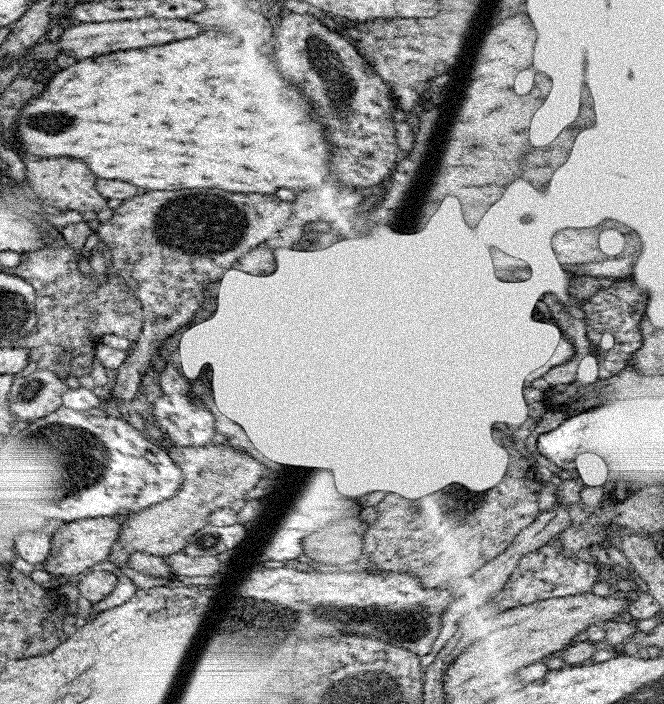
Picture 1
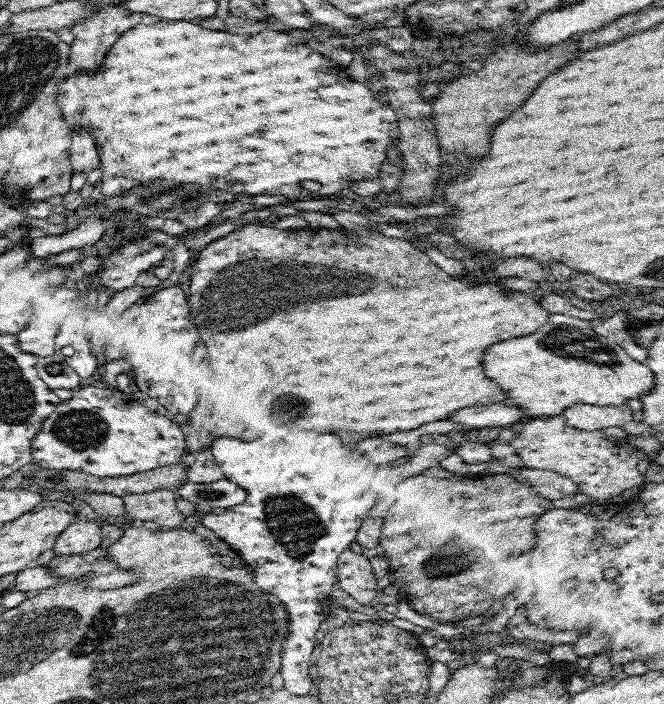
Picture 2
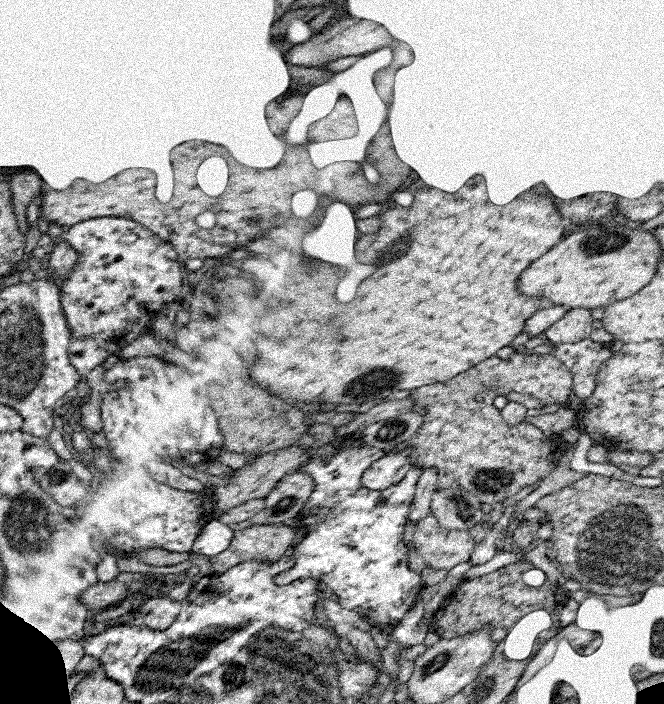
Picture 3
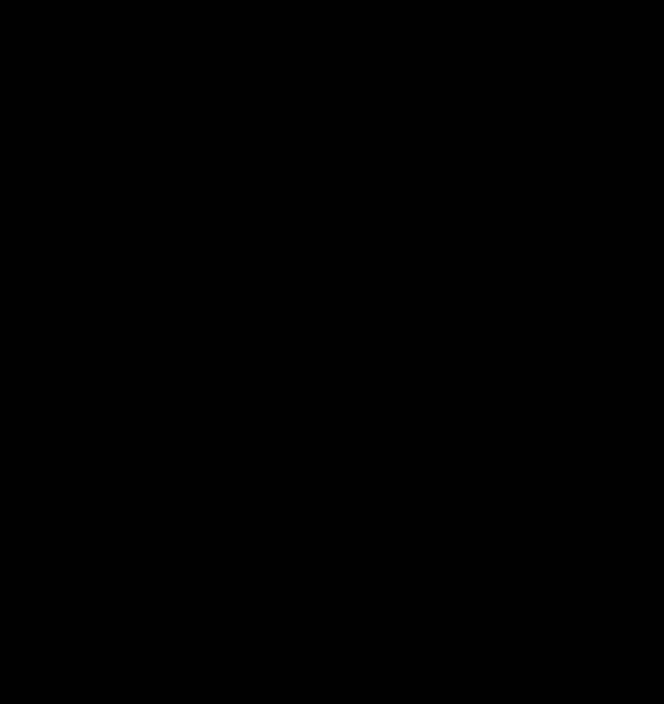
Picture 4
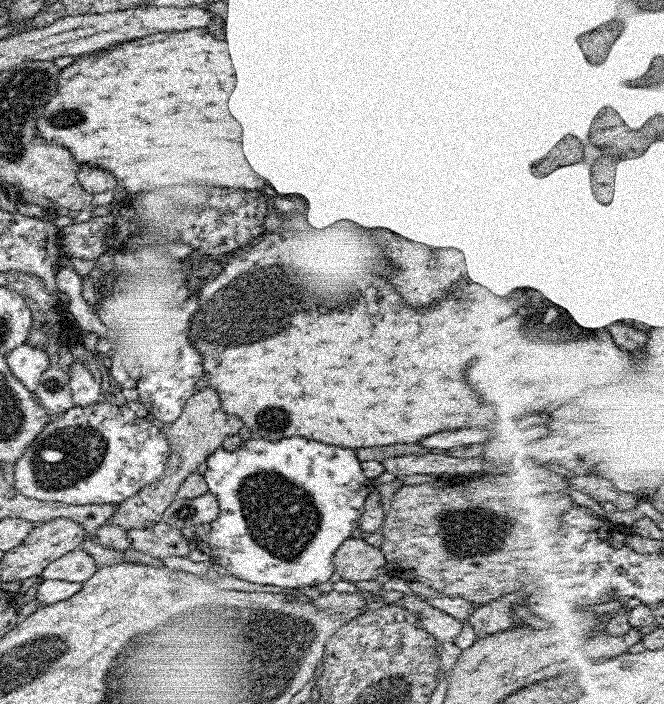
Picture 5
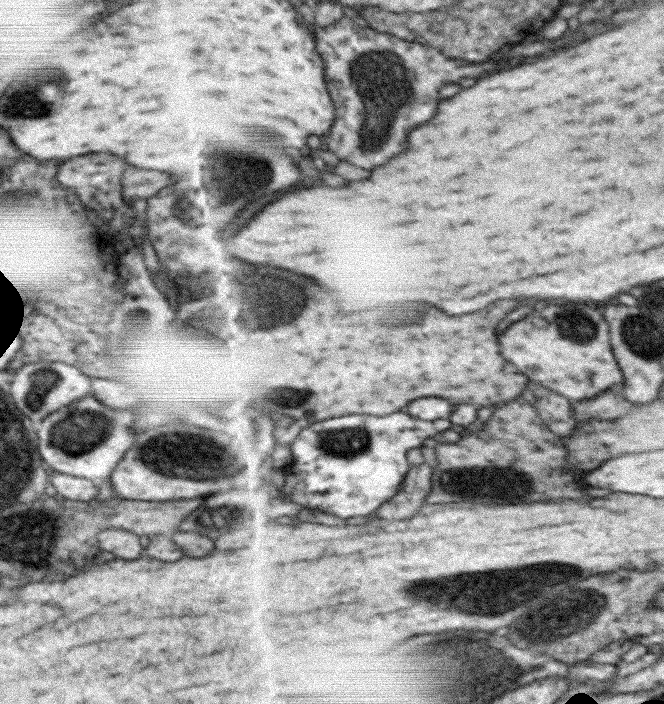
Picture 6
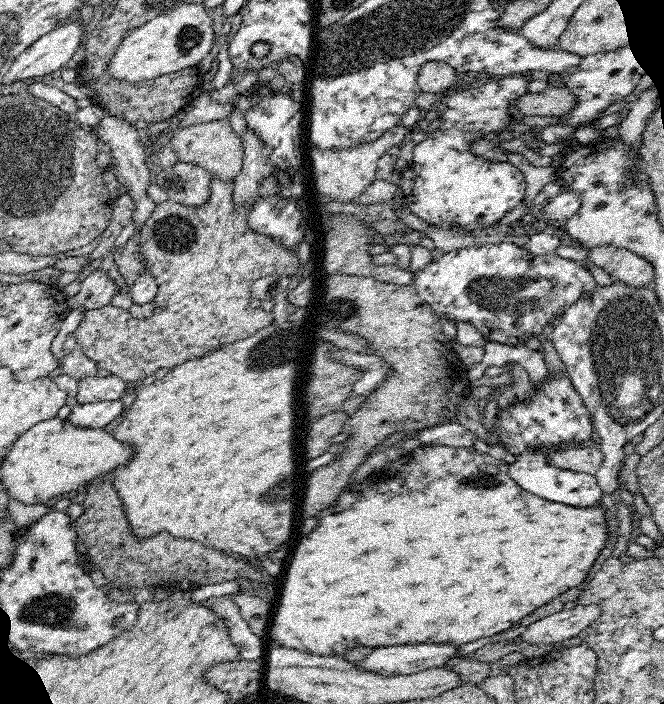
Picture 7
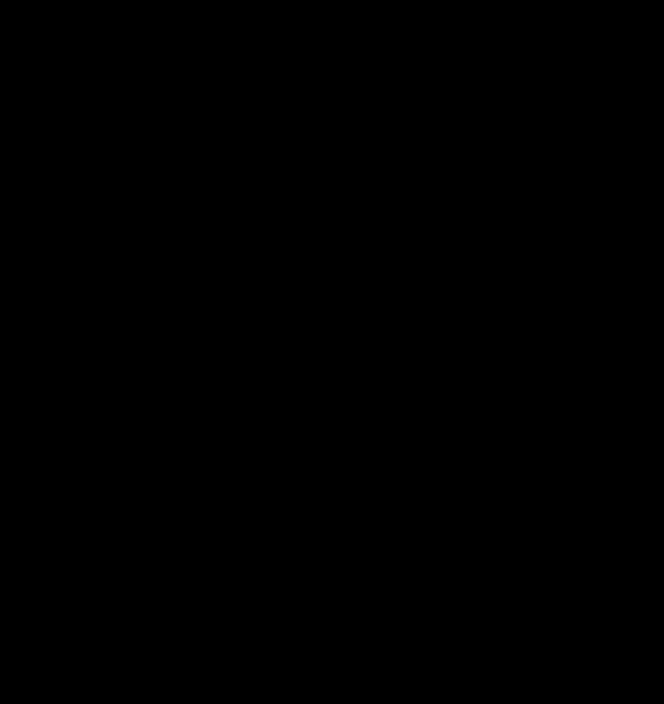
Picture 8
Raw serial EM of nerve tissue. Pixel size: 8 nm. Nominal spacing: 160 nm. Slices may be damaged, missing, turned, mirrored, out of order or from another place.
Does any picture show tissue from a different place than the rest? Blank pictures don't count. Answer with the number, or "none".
none

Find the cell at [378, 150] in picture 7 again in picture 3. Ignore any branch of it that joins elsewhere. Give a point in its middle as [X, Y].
[266, 544]

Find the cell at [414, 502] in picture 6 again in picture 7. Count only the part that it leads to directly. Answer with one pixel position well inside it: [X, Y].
[218, 149]

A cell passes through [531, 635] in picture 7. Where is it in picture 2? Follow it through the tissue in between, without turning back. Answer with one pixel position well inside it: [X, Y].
[179, 3]

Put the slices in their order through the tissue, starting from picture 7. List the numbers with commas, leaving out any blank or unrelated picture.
7, 3, 2, 5, 1, 6

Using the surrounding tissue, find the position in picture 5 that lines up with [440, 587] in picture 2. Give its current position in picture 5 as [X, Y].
[452, 569]

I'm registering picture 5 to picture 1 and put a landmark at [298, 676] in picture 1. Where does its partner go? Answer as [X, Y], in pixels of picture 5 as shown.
[329, 687]

